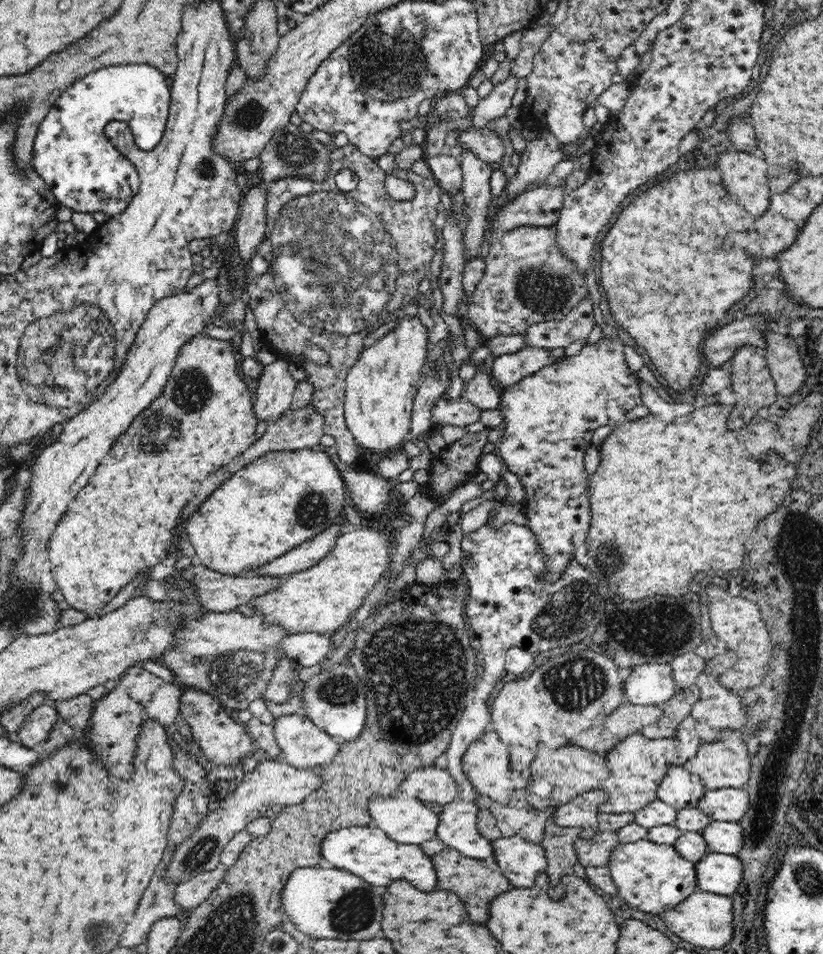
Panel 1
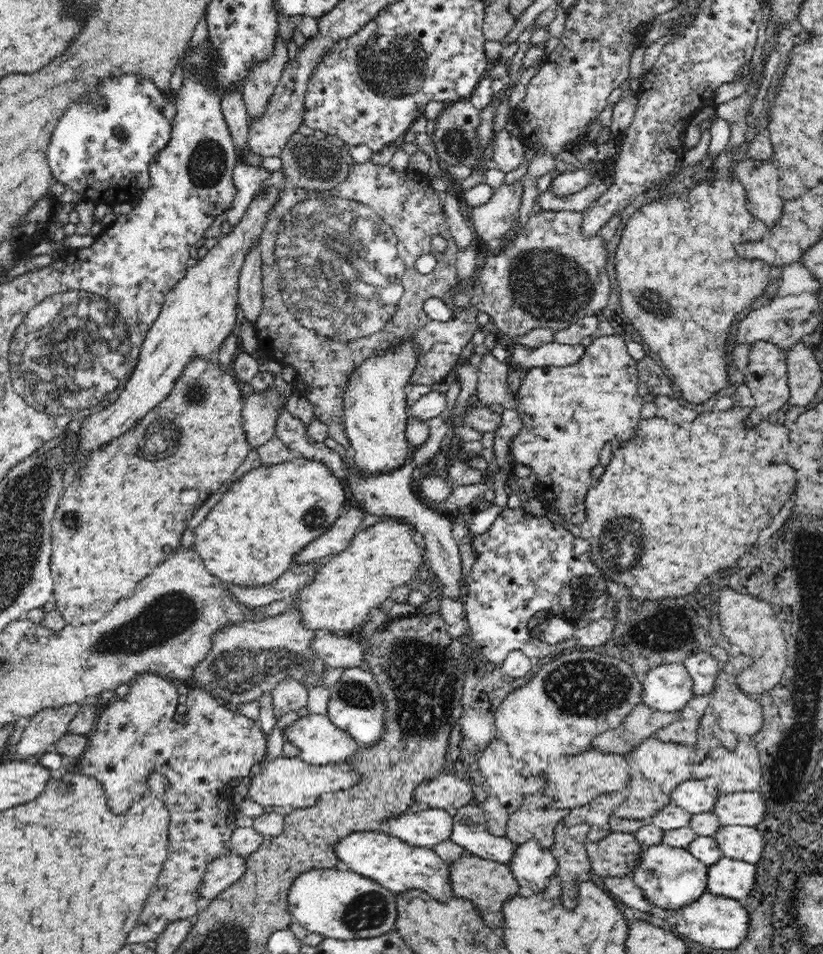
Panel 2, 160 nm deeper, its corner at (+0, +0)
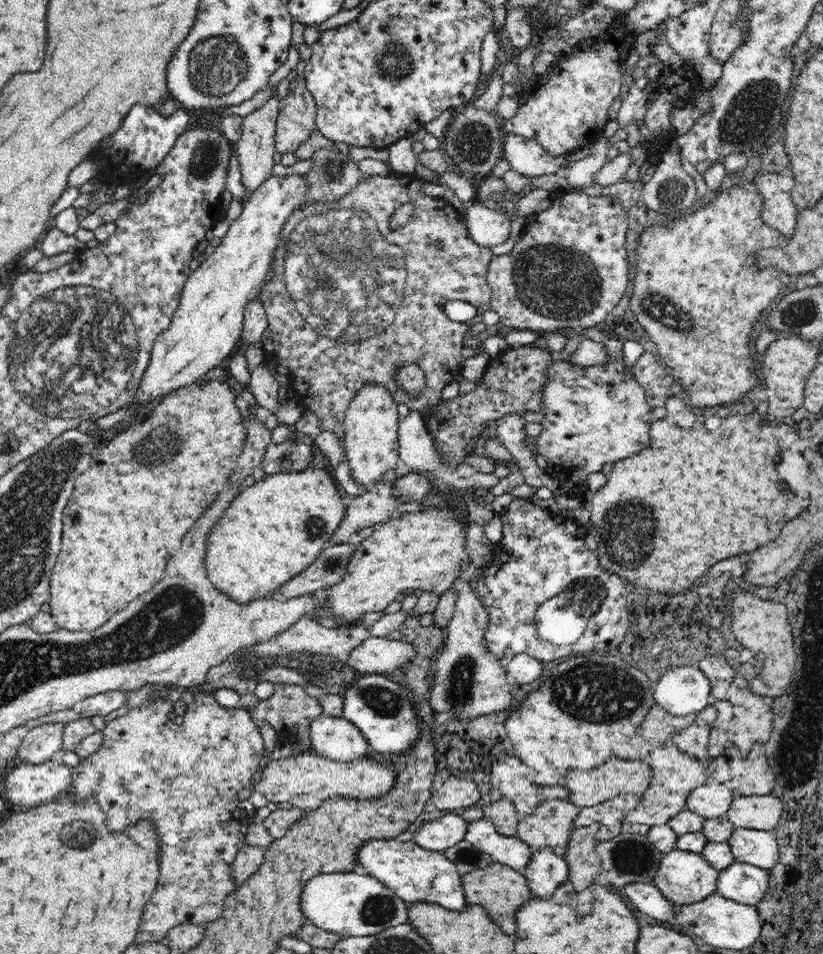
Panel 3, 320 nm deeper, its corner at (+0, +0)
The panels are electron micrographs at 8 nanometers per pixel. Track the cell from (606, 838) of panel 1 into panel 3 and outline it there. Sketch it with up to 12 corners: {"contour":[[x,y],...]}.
{"contour":[[646,835],[598,842],[601,874],[652,883],[664,854]]}

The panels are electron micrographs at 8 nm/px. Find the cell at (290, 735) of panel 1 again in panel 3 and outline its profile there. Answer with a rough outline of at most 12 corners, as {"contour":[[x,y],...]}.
{"contour":[[321,715],[312,752],[336,762],[365,757],[368,742],[344,718]]}

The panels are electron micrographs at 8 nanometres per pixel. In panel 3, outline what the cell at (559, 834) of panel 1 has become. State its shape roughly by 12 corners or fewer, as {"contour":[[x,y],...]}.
{"contour":[[598,823],[573,827],[564,852],[578,892],[602,872]]}

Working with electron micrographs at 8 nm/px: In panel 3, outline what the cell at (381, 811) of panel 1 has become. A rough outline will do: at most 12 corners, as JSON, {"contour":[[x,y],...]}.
{"contour":[[451,813],[426,822],[412,840],[440,852],[462,841],[470,826]]}

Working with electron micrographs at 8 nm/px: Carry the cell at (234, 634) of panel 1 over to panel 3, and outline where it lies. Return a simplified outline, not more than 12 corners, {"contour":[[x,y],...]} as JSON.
{"contour":[[309,616],[230,654],[206,684],[260,683],[342,696],[360,675],[348,656],[372,635]]}

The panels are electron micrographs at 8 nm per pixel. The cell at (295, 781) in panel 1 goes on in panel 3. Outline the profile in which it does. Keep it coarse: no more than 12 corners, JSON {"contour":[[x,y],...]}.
{"contour":[[313,752],[270,759],[254,781],[267,802],[316,810],[378,798],[394,769]]}

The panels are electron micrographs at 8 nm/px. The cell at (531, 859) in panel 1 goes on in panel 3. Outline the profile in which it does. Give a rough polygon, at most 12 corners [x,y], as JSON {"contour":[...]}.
{"contour":[[532,851],[521,870],[536,897],[552,898],[568,880],[566,859]]}

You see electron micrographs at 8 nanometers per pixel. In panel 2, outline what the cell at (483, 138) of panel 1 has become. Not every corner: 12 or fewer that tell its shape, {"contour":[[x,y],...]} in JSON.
{"contour":[[506,129],[495,134],[493,163],[502,172],[526,160],[526,144]]}

